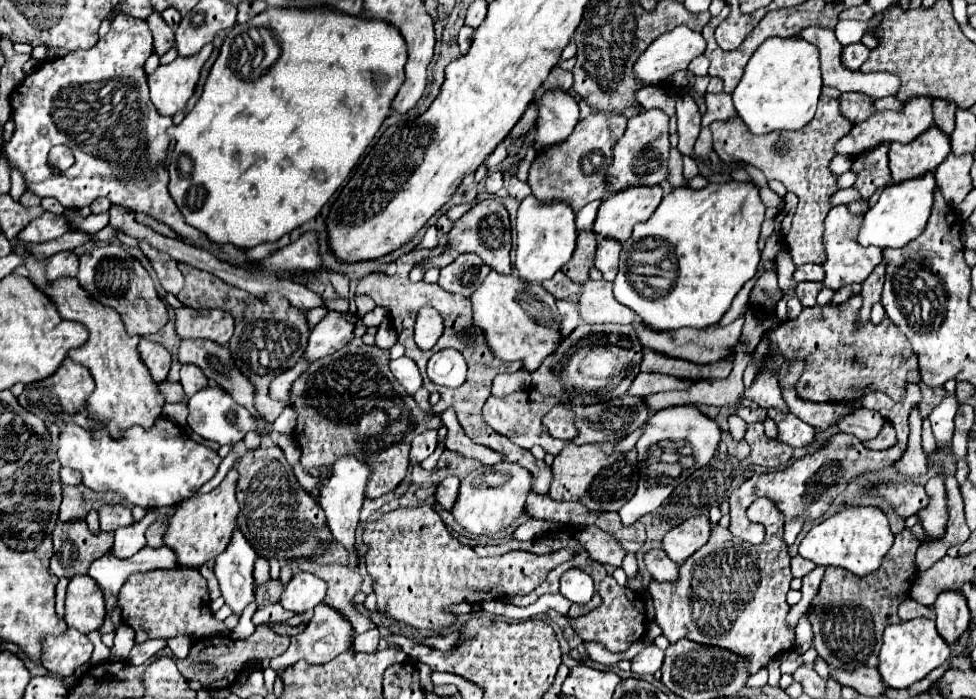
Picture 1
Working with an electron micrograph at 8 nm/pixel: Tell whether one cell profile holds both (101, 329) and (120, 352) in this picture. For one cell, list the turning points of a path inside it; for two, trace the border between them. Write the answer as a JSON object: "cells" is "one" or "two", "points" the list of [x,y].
{"cells":"one","points":[[114,339]]}

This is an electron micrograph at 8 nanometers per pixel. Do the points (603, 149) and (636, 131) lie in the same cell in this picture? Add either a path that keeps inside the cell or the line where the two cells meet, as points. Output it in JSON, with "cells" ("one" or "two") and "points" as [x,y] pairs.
{"cells":"two","points":[[609,194],[604,185],[604,177],[607,175],[607,170],[613,161],[613,148],[623,137],[628,119]]}

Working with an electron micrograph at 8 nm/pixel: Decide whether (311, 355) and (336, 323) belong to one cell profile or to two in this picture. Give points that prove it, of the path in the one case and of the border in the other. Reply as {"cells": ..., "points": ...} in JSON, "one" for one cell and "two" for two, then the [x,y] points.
{"cells":"one","points":[[317,351]]}

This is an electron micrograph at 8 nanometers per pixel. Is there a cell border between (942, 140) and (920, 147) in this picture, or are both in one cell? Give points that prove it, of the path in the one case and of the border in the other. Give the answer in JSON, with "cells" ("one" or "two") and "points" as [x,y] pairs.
{"cells":"one","points":[[933,158]]}

